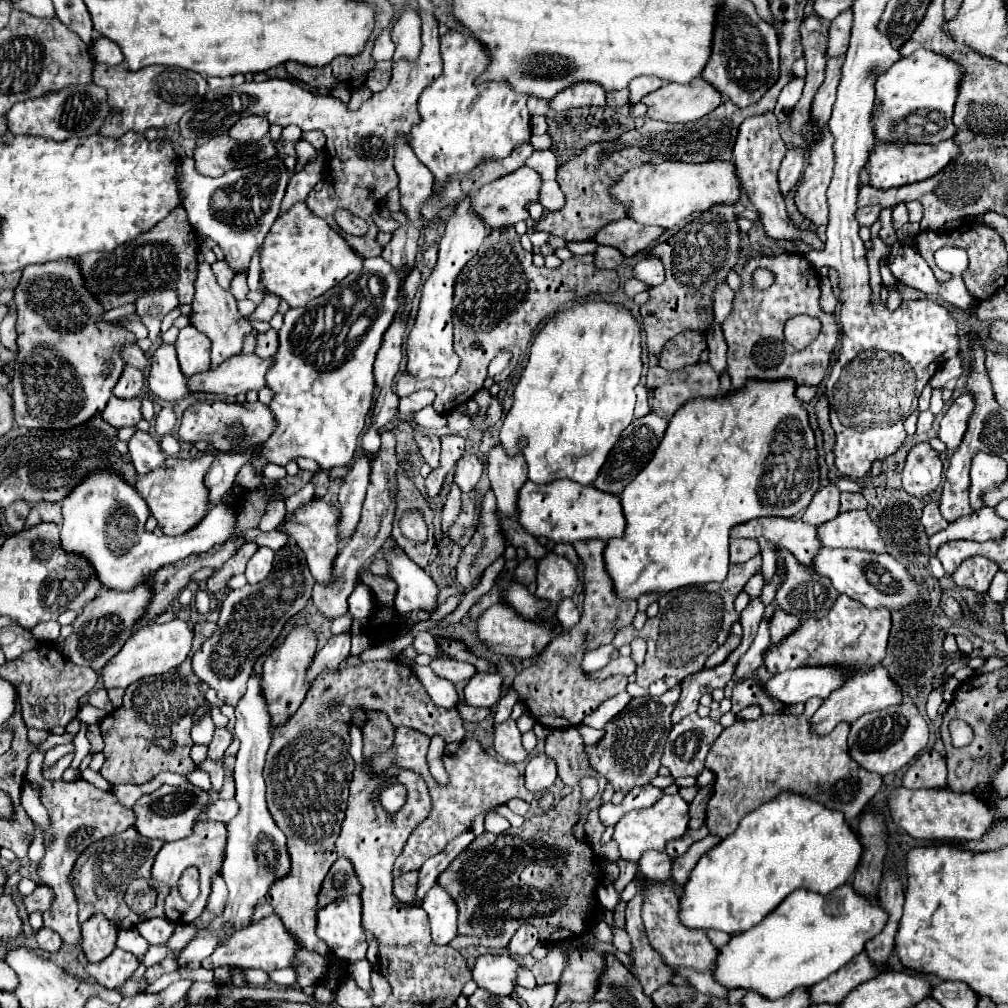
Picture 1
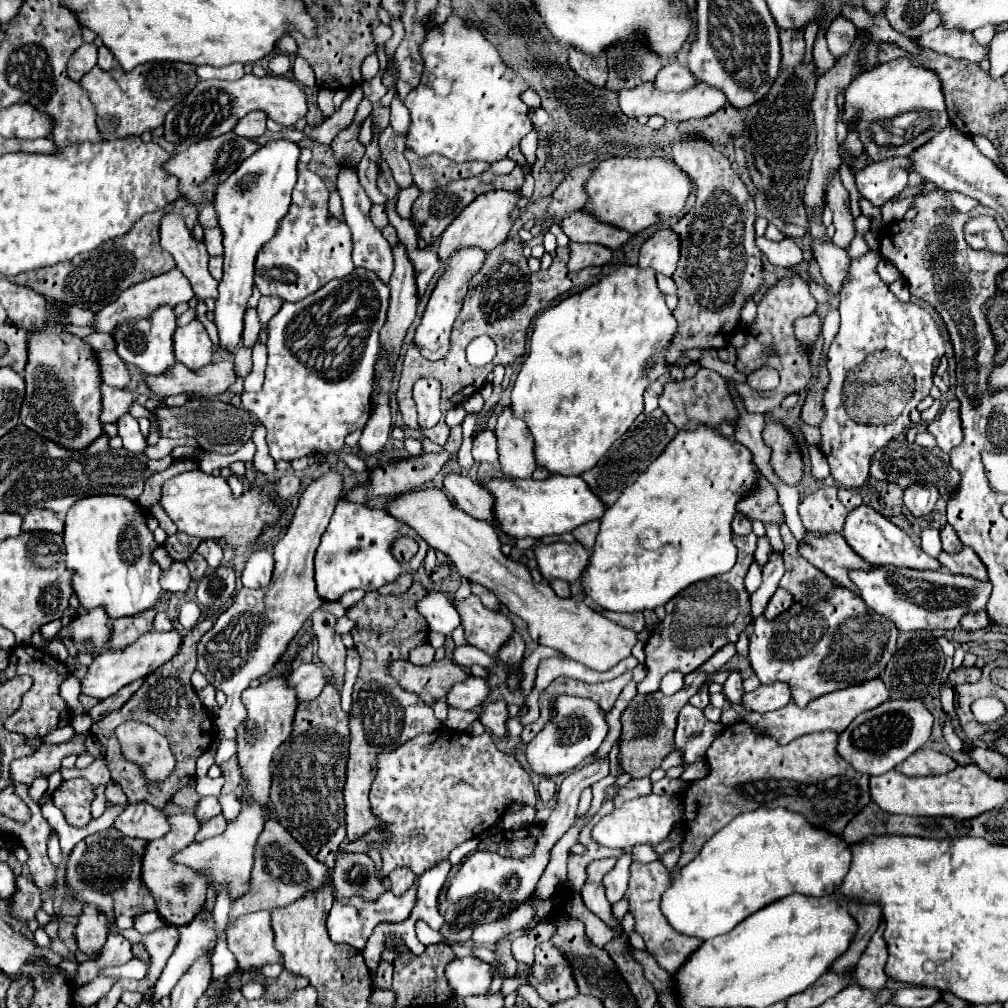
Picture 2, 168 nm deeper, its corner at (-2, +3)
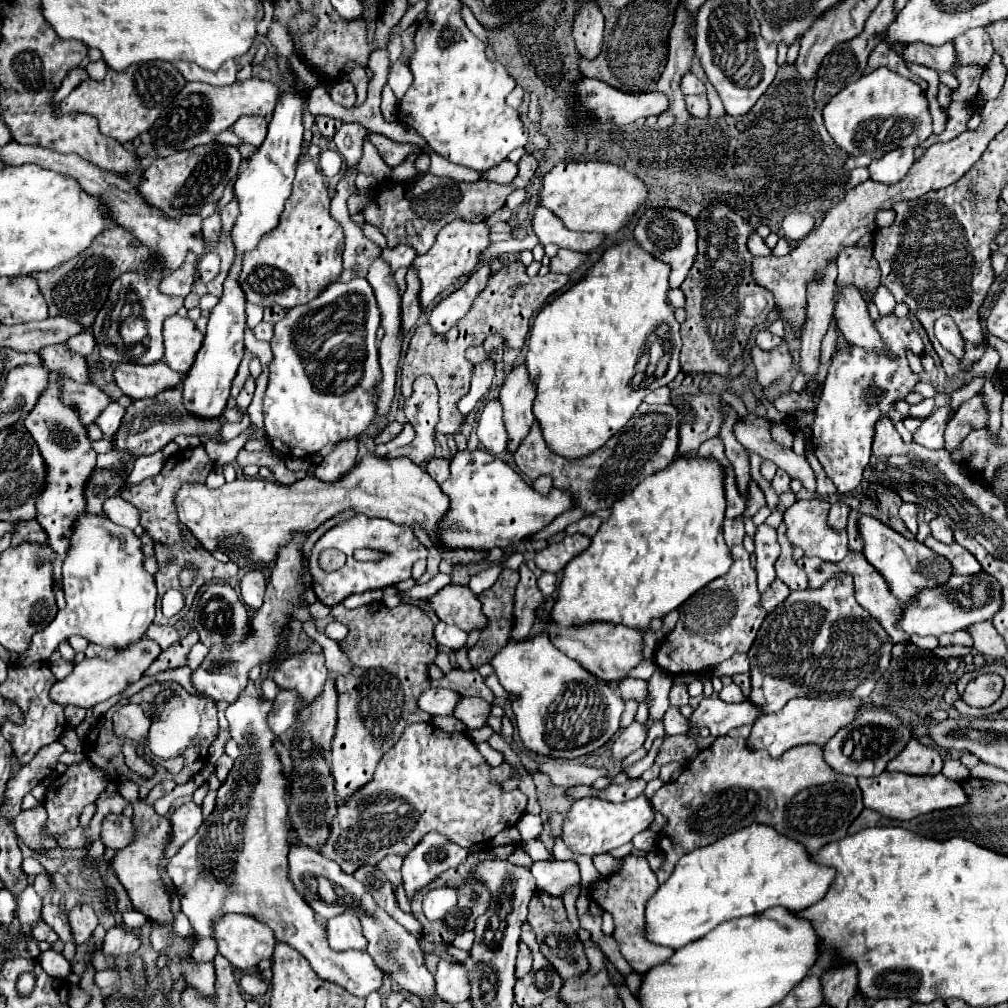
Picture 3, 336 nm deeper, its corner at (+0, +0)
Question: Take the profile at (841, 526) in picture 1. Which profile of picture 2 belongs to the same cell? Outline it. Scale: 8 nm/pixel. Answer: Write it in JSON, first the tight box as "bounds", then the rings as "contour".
{"bounds":[842,504,940,570],"contour":[[[864,504],[854,508],[846,516],[842,536],[860,558],[864,558],[868,564],[874,564],[874,566],[876,564],[892,564],[898,568],[918,568],[918,570],[938,570],[940,568],[940,562],[930,558],[928,554],[924,554],[920,550],[920,546],[916,546],[904,530],[900,530],[898,526],[888,522],[882,514],[878,514],[874,508],[864,506]]]}

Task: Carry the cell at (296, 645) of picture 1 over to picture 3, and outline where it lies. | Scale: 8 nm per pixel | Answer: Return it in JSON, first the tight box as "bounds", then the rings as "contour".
{"bounds":[168,697,382,997],"contour":[[[238,697],[228,709],[226,717],[230,723],[232,739],[242,747],[242,755],[236,759],[234,767],[230,769],[226,781],[218,789],[216,797],[216,809],[210,813],[210,817],[198,827],[196,835],[184,843],[184,847],[168,859],[168,873],[178,887],[182,913],[190,919],[190,925],[194,927],[194,933],[200,937],[198,945],[192,951],[192,959],[198,963],[210,963],[216,955],[216,945],[212,939],[212,921],[220,919],[226,913],[250,913],[260,923],[268,925],[276,939],[282,943],[288,943],[296,951],[300,951],[312,965],[312,969],[322,975],[322,979],[338,983],[350,995],[356,997],[368,997],[372,991],[378,991],[382,987],[382,971],[374,965],[370,955],[366,951],[334,951],[328,945],[326,935],[326,923],[316,919],[314,909],[294,891],[294,883],[290,883],[288,877],[288,825],[286,825],[286,799],[284,799],[284,785],[286,779],[282,777],[282,763],[278,759],[278,753],[272,747],[274,735],[270,733],[266,725],[266,715],[270,711],[272,701],[260,699],[260,697]]]}

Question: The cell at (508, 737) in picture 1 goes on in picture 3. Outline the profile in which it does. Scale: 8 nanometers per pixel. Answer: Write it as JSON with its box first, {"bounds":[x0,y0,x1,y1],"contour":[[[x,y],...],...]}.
{"bounds":[454,697,490,729],"contour":[[[460,697],[454,707],[454,717],[468,729],[480,729],[490,715],[490,703],[480,697]]]}

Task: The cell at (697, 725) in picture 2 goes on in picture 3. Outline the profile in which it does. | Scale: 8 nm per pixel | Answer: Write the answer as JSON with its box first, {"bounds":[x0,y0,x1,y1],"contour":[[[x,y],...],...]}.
{"bounds":[664,707,688,735],"contour":[[[670,707],[664,717],[664,727],[666,727],[666,735],[680,735],[680,733],[688,733],[688,719],[682,717],[678,707]]]}

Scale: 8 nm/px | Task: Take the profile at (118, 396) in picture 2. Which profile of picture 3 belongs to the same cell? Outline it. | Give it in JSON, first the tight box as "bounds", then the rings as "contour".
{"bounds":[56,379,110,425],"contour":[[[60,379],[56,383],[60,387],[62,403],[78,411],[82,425],[94,423],[94,419],[110,403],[110,397],[90,383],[74,383],[72,379]]]}

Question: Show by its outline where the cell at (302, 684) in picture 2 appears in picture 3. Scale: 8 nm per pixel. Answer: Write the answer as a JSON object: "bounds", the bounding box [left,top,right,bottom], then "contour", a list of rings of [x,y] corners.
{"bounds":[268,691,302,737],"contour":[[[280,691],[274,701],[274,707],[268,713],[270,731],[276,737],[280,737],[286,729],[290,729],[296,723],[296,719],[300,717],[298,711],[302,711],[298,695],[294,691]]]}

